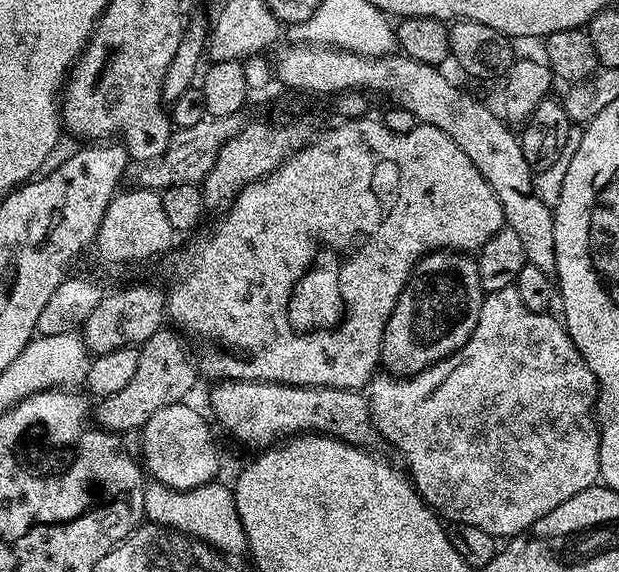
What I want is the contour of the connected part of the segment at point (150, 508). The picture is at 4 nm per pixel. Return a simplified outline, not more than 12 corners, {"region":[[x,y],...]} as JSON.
{"region":[[152,480],[144,518],[225,556],[244,554],[236,495],[213,480],[175,490]]}

